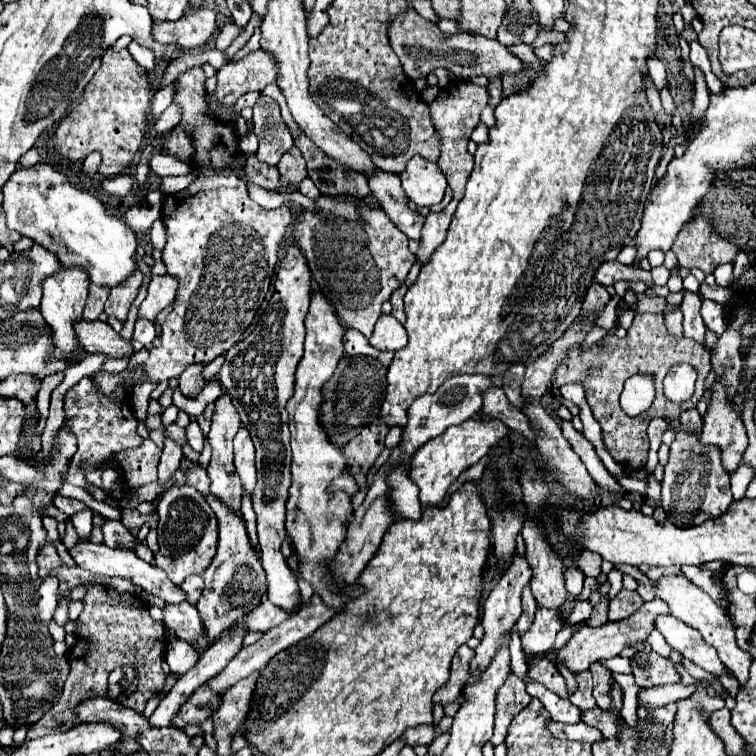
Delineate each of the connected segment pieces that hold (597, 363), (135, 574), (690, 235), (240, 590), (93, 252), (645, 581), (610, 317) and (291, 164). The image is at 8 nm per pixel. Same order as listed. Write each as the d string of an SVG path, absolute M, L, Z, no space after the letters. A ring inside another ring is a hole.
M635 314L633 326L627 330L625 338L604 338L587 349L582 349L582 344L573 346L569 360L565 360L557 372L555 372L555 382L557 386L569 384L569 382L583 382L585 384L585 398L587 404L591 406L591 412L595 420L601 424L601 436L603 444L613 456L613 460L621 466L631 466L633 470L643 468L647 464L647 452L649 452L649 438L647 438L647 426L653 418L667 418L667 420L677 420L681 412L695 408L697 402L703 398L705 392L705 378L711 372L711 354L705 350L703 344L695 340L673 340L663 324L661 314ZM687 362L697 370L697 386L695 386L695 396L689 402L683 404L673 404L665 398L663 394L663 378L667 372L675 366ZM637 372L647 372L655 374L655 384L657 384L657 396L651 404L651 408L641 414L641 416L627 416L621 406L619 406L619 394L623 390L625 378L637 374Z
M79 542L75 548L69 550L69 554L75 558L75 562L77 562L79 568L89 570L89 572L99 574L99 576L121 576L121 578L127 578L127 580L131 580L135 586L139 586L143 592L153 594L153 596L157 596L157 598L163 598L167 604L181 604L181 602L187 600L187 594L185 594L177 584L173 584L173 582L167 578L167 574L163 572L163 568L143 562L141 558L135 556L135 552L109 548L109 546L105 546L105 544Z
M697 216L691 220L677 236L673 248L677 254L679 266L688 269L699 268L707 274L715 270L715 266L733 262L739 248L727 240L723 240L711 226L707 218Z
M183 456L181 470L185 472L185 478L187 478L185 484L197 488L205 496L207 504L213 508L213 512L217 514L217 520L219 520L217 554L215 554L213 562L207 566L207 570L203 572L205 588L197 602L197 610L201 614L203 624L207 624L207 632L211 632L211 636L215 636L215 632L223 632L223 628L229 628L243 614L243 610L255 608L255 604L259 604L263 600L263 596L267 594L267 578L265 578L265 570L261 564L261 556L251 544L251 538L247 534L247 526L243 522L241 512L229 508L217 496L211 494L207 470L201 468L197 462Z
M39 162L31 168L15 170L3 186L3 210L11 230L53 250L63 266L83 266L95 284L111 288L137 268L133 260L137 248L135 232L131 232L121 220L107 216L103 204L91 192L79 190L51 164Z
M617 566L617 568L621 568L621 572L625 572L625 574L631 574L639 582L637 590L643 600L655 598L655 582L651 578L647 578L643 572L639 572L639 568L631 568L631 566Z
M618 294L612 296L599 318L595 321L595 324L606 330L613 330L617 319L616 307L620 300L621 297Z
M297 146L289 148L289 150L281 156L281 160L279 160L277 168L279 168L279 172L281 172L283 180L285 180L285 182L289 182L289 184L295 184L295 186L299 186L299 184L301 184L301 180L307 176L305 160L303 160L303 154L299 152L299 148L297 148Z

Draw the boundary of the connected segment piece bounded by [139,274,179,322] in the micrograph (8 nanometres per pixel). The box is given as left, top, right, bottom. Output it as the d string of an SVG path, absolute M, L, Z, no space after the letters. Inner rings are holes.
M171 274L153 276L149 282L149 294L139 306L139 316L145 316L147 320L155 320L155 316L173 304L179 290L179 280Z

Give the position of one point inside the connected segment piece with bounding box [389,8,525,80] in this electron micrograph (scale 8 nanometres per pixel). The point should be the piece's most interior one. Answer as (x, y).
(421, 48)

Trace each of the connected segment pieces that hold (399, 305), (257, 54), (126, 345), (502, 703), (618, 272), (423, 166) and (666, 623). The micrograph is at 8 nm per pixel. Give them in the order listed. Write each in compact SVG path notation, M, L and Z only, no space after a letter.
M401 284L395 292L393 292L393 296L391 296L391 304L393 304L393 316L399 320L399 322L405 322L405 312L403 312L403 296L407 294L407 286L405 284Z
M259 48L255 52L249 52L239 62L229 62L217 72L217 90L215 96L227 104L233 106L237 98L245 92L257 90L261 92L267 84L277 80L277 62L273 56Z
M79 320L75 322L75 334L87 352L109 354L109 356L131 356L131 342L125 342L107 322L101 320Z
M515 674L507 678L503 688L497 692L497 712L495 712L495 734L491 738L491 744L497 746L505 742L507 730L515 714L519 714L527 704L531 702L531 696L525 692L523 680L519 680Z
M617 260L601 264L599 272L595 272L595 280L603 286L615 284L617 280L631 280L631 282L641 280L641 282L647 284L647 288L653 288L653 280L651 280L651 274L647 270L641 270L641 268L635 268L635 266L625 266Z
M413 156L407 168L399 174L405 194L419 206L435 206L443 200L447 178L435 162L425 160L423 156Z
M659 616L659 620L655 620L655 626L665 636L665 640L685 658L693 660L697 666L701 666L703 670L715 676L733 678L733 672L721 664L715 648L703 642L703 636L699 636L699 630L683 624L675 616Z

